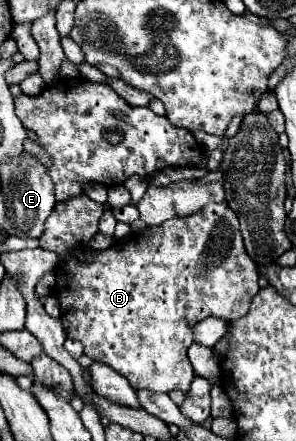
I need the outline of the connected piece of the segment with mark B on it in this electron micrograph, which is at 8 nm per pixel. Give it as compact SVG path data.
M76 197L72 203L56 203L52 217L48 217L46 231L40 237L42 249L64 253L64 261L54 269L58 277L54 293L60 301L64 329L70 339L84 345L88 357L110 365L124 375L134 389L162 393L172 389L188 391L196 377L186 357L186 351L192 345L192 327L206 317L220 317L224 321L244 317L252 297L260 291L258 265L244 249L238 217L226 203L210 203L188 217L148 227L136 235L136 243L120 243L98 253L90 251L86 243L98 233L102 213L104 207L90 197Z

